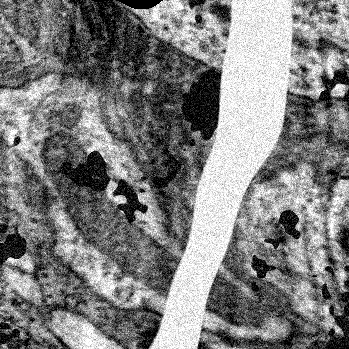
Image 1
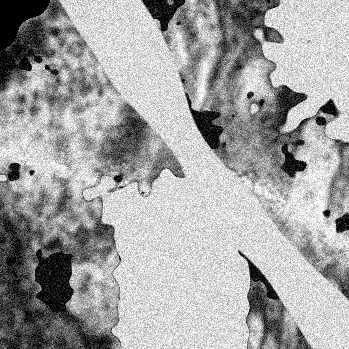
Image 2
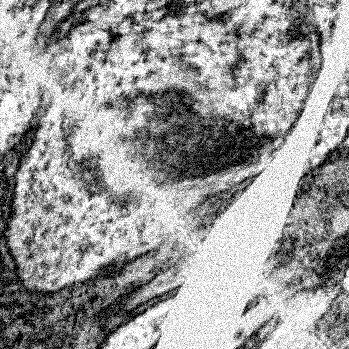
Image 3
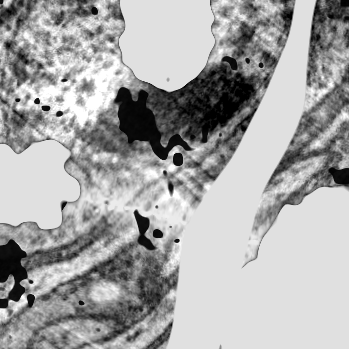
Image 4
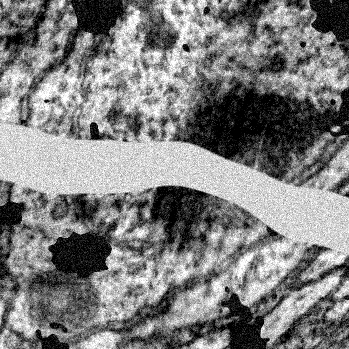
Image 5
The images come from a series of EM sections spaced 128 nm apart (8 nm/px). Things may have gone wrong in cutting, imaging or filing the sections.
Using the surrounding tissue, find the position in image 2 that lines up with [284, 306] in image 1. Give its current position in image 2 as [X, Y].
[194, 86]

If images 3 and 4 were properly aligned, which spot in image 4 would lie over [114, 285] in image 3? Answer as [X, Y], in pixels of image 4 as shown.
[101, 233]

